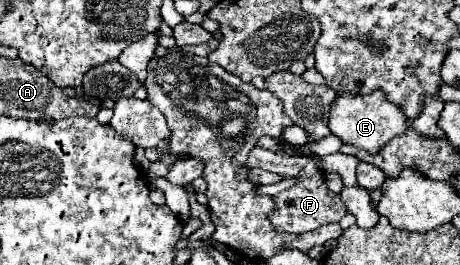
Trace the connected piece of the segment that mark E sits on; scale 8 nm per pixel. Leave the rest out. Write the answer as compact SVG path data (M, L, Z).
M372 92L368 96L348 94L348 96L338 96L336 98L336 102L330 110L328 128L344 144L366 150L368 154L376 154L376 152L380 152L380 148L384 144L388 144L388 140L392 140L394 136L400 136L400 132L404 132L408 128L408 120L400 112L400 108L396 108L394 104L390 104L382 96L382 92Z

